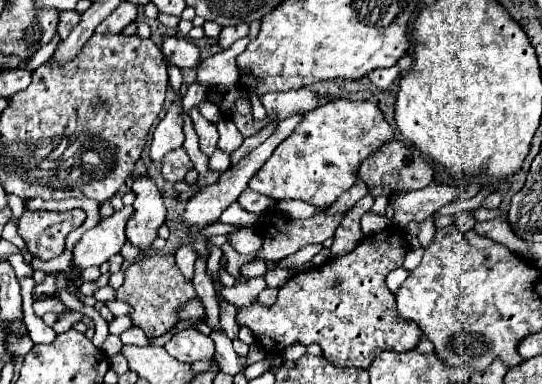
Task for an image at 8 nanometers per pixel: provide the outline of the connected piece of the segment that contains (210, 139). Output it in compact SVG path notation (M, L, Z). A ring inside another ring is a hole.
M195 107L191 109L191 119L193 119L193 127L195 127L197 135L199 135L199 149L207 157L211 157L213 151L217 149L217 139L219 139L219 133L217 133L215 125L209 123Z

